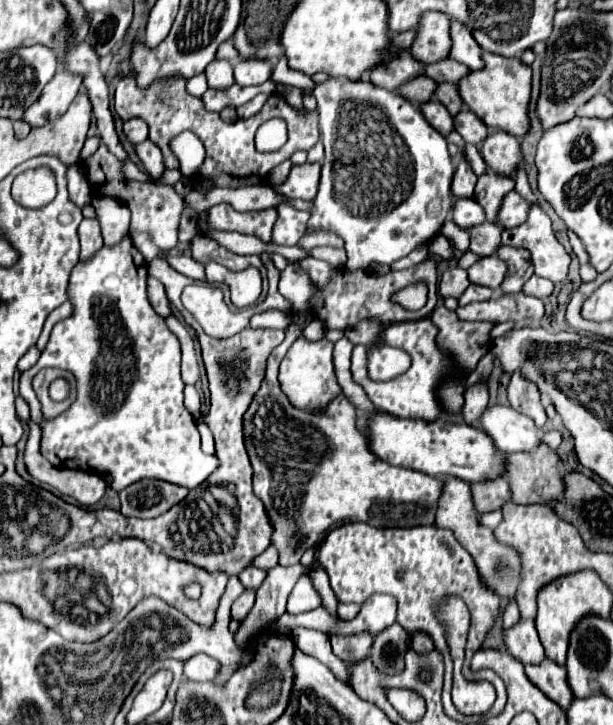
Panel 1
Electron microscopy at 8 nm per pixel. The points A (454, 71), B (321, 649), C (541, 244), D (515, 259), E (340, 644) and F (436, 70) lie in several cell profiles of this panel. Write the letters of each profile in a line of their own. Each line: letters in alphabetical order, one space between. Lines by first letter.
A F
B
C
D
E

